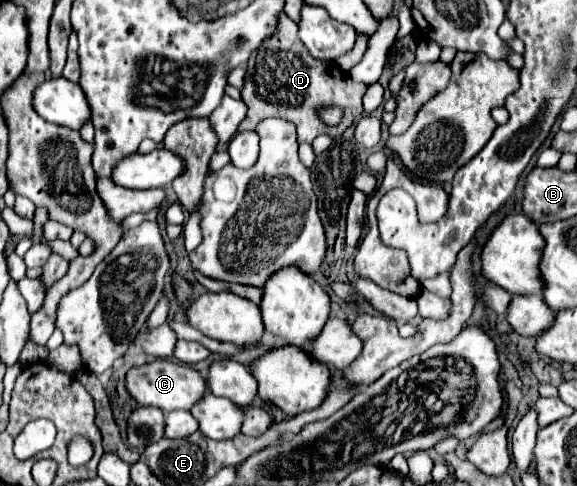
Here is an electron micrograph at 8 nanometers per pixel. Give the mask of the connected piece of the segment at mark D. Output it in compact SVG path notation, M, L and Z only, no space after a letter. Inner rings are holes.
M281 16L279 32L277 32L277 46L267 46L255 52L249 58L249 76L243 88L243 100L247 104L247 118L239 124L239 132L255 130L255 126L269 118L285 118L297 124L299 142L313 142L319 134L343 134L353 120L363 114L361 98L367 92L367 84L353 82L337 64L313 60L309 56L305 44L297 36L297 24L289 16ZM325 106L339 106L343 108L343 118L337 126L327 126L319 116L317 110Z

